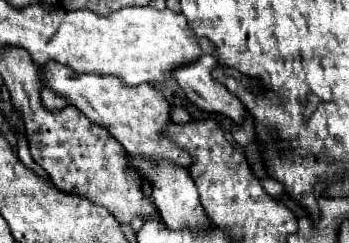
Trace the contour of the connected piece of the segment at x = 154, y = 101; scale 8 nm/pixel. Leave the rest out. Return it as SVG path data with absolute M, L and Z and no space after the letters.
M55 61L43 67L41 81L43 87L49 87L55 93L63 95L91 121L105 127L127 153L147 159L169 159L181 167L189 167L193 163L191 155L187 155L187 151L183 151L165 135L165 129L171 123L171 103L153 85L141 83L137 87L127 87L121 79L109 75L81 75Z

